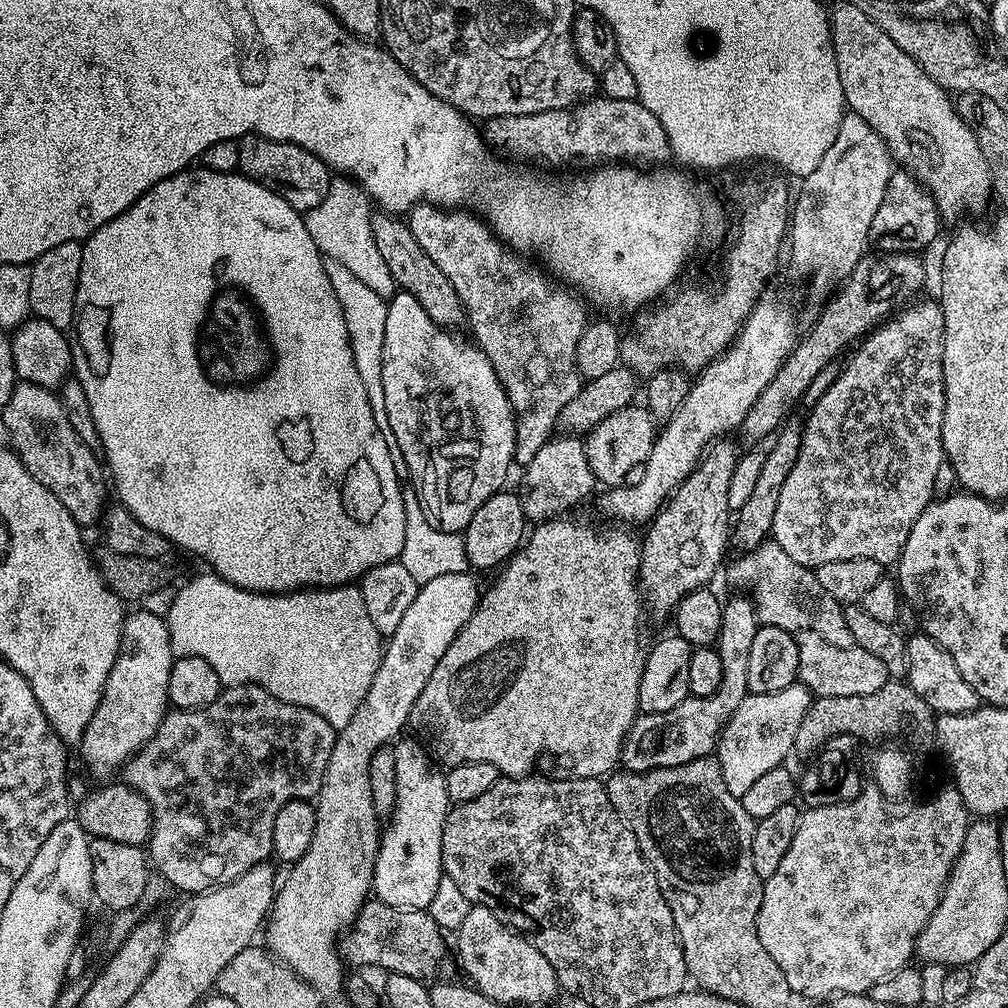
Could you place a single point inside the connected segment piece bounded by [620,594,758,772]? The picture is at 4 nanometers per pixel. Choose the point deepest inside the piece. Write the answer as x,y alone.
657,739

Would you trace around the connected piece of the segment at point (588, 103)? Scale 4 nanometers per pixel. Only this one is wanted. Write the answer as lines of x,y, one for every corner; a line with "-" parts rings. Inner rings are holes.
603,94
597,95
593,99
586,100
582,104
577,104
576,107
574,108
563,108
562,110
546,110
545,112
539,112
538,114
526,114
525,116
493,116
491,120
487,121
486,127
483,129
482,135
485,141
488,141
488,142
493,142
492,140
497,140
498,143
504,144
508,140
508,148
516,156
529,156
529,158
532,160
549,160
549,162
552,164
572,164
575,162
575,160
585,160
586,163
592,164
588,166
600,166
600,165
603,165
605,162
636,162
632,160
653,160
653,162
656,163
656,166
664,166
664,165
667,165
667,164
664,164
667,162
667,160
671,161
673,159
670,138
666,134
666,130
662,130
662,122
658,122
658,118
654,118
654,114
650,114
650,110
646,110
646,106
642,106
640,104
639,99
623,100
622,98
614,98
613,100
609,100
608,97

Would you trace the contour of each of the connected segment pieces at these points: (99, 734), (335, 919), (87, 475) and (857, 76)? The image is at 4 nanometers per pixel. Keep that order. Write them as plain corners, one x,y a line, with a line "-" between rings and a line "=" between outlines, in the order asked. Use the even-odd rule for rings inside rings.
136,612
133,616
131,613
125,619
118,658
110,670
110,678
106,678
106,686
102,690
102,698
94,710
94,718
90,718
78,745
80,756
84,759
85,766
92,771
96,782
111,781
115,777
112,775
115,772
117,775
124,765
136,755
137,750
146,746
146,742
150,742
150,738
154,738
158,726
170,711
168,687
170,686
173,659
174,653
168,637
168,626
163,615
155,616
152,612
=
468,570
443,574
420,585
414,603
406,609
402,622
398,622
398,630
394,630
392,635
387,637
382,648
380,665
374,674
374,682
370,682
370,690
366,690
366,698
362,698
358,710
354,710
354,718
350,718
350,722
346,722
346,726
336,733
334,750
330,750
330,762
322,778
320,794
314,800
316,825
310,850
306,850
299,862
287,869
288,877
285,880
283,877
276,893
276,901
272,904
272,911
268,913
266,927
262,932
262,936
268,939
268,951
294,969
311,988
321,994
341,991
346,964
342,959
338,941
360,913
364,901
369,899
372,871
380,849
382,828
381,825
376,825
378,817
374,802
370,798
370,758
374,758
378,749
391,745
403,733
400,731
408,728
408,719
414,702
418,702
418,694
422,694
422,686
430,682
434,666
438,666
442,654
450,650
450,642
454,642
456,635
466,626
466,622
470,622
476,607
480,605
482,588
481,585
476,585
471,574
473,575
=
17,383
16,389
10,394
10,402
2,410
2,418
6,422
8,440
21,462
30,470
66,510
77,524
87,526
105,515
104,484
106,488
106,472
102,467
99,455
70,426
66,419
66,410
62,410
59,395
55,391
34,386
33,384
=
850,2
840,4
830,12
832,30
832,49
838,66
838,78
842,82
845,105
858,113
873,130
882,137
893,161
905,172
916,177
931,193
937,210
945,221
956,220
963,212
980,212
987,206
993,195
990,172
985,155
978,146
978,138
972,133
967,120
962,119
953,97
944,91
926,70
906,50
902,50
888,35
858,6

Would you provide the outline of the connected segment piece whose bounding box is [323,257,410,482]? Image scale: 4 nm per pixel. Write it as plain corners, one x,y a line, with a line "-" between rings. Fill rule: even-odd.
325,257
323,269
326,270
330,286
333,287
339,305
342,306
342,314
346,320
347,336
350,338
355,366
358,369
358,374
361,375
362,384
366,387
371,409
374,410
375,422
377,422
378,428
386,440
387,448
390,450
395,476
402,482
407,481
410,478
409,467
406,466
406,460
402,457
402,452
398,450
397,439
394,438
393,431
390,430
389,419
386,418
385,398
383,397
382,350
385,346
387,301
384,301
380,295
375,294
370,286
365,285
346,266
343,266
342,262

